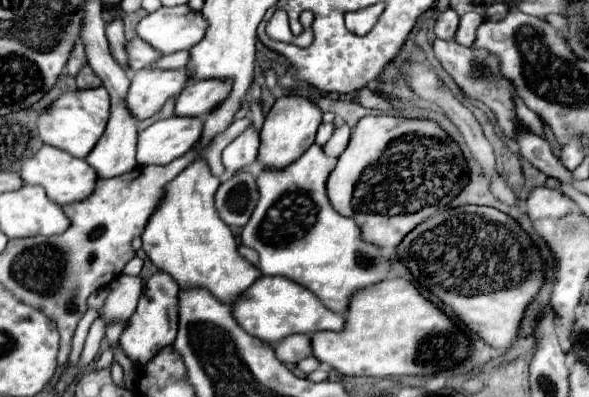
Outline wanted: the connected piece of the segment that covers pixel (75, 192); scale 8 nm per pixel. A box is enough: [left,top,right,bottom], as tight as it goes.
[20,146,96,204]

